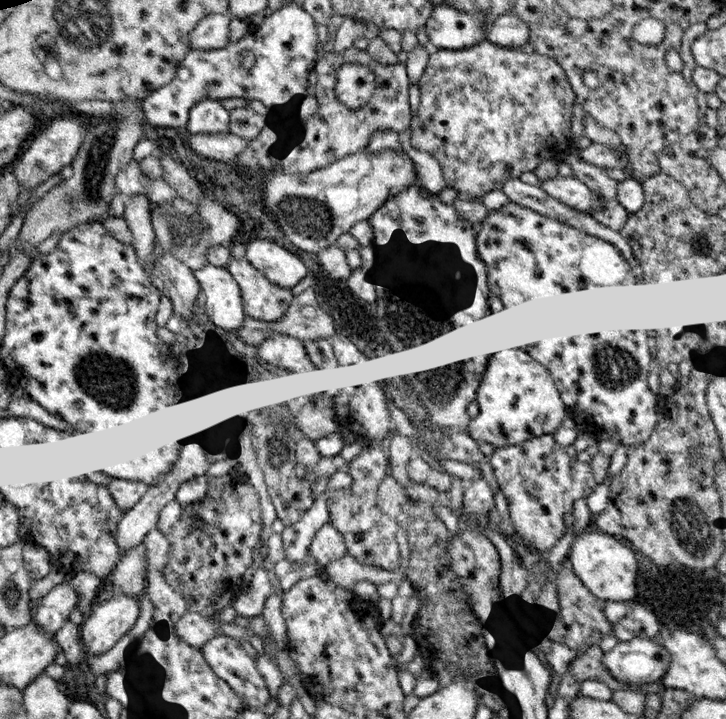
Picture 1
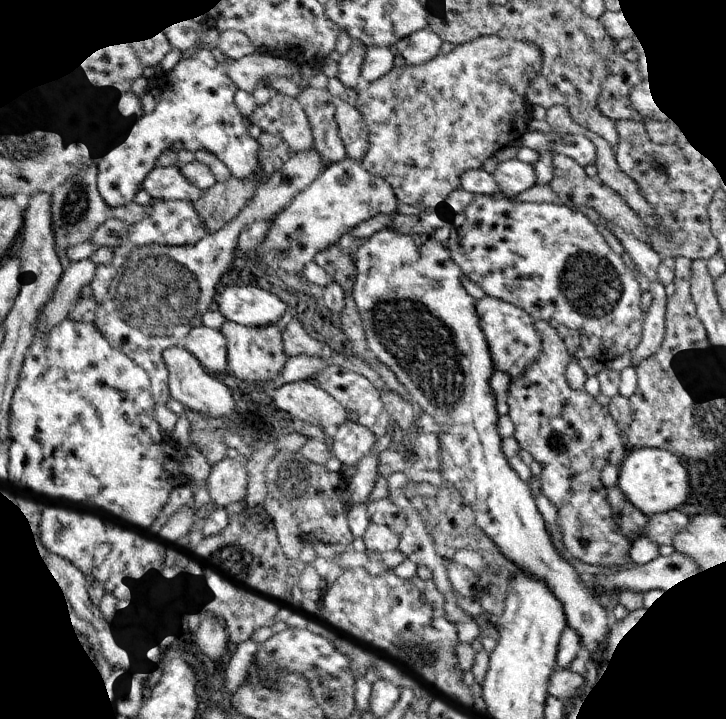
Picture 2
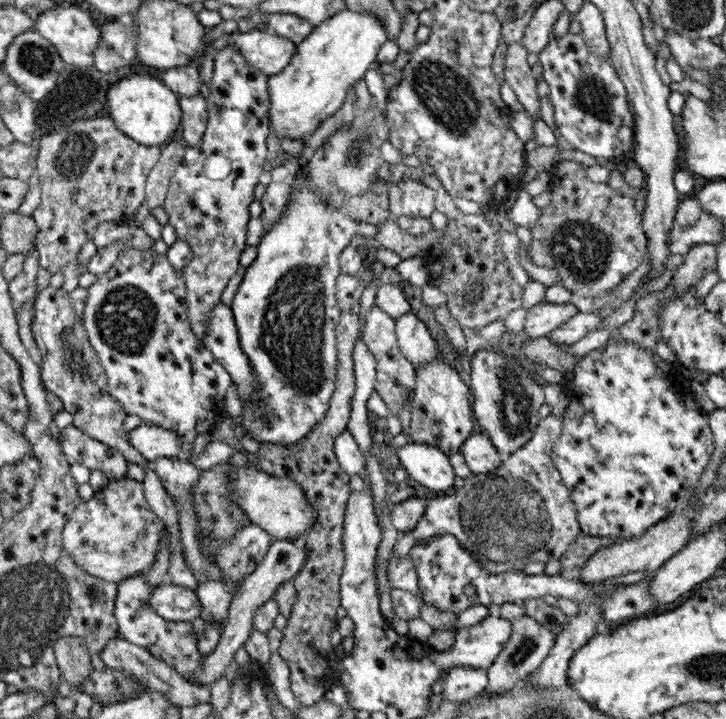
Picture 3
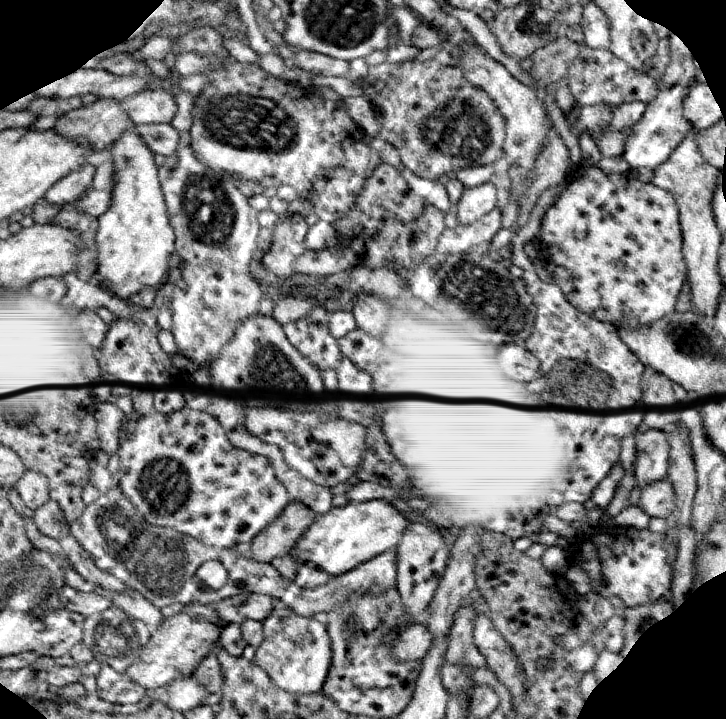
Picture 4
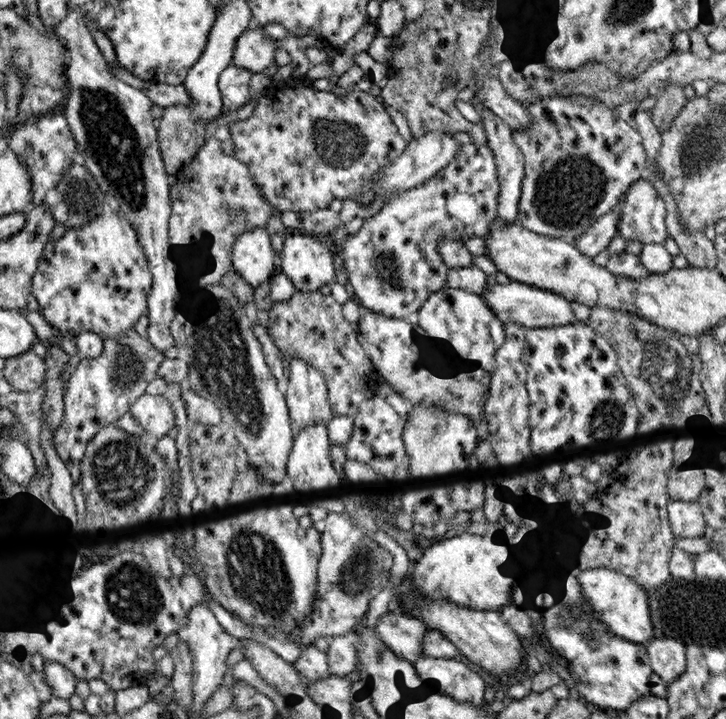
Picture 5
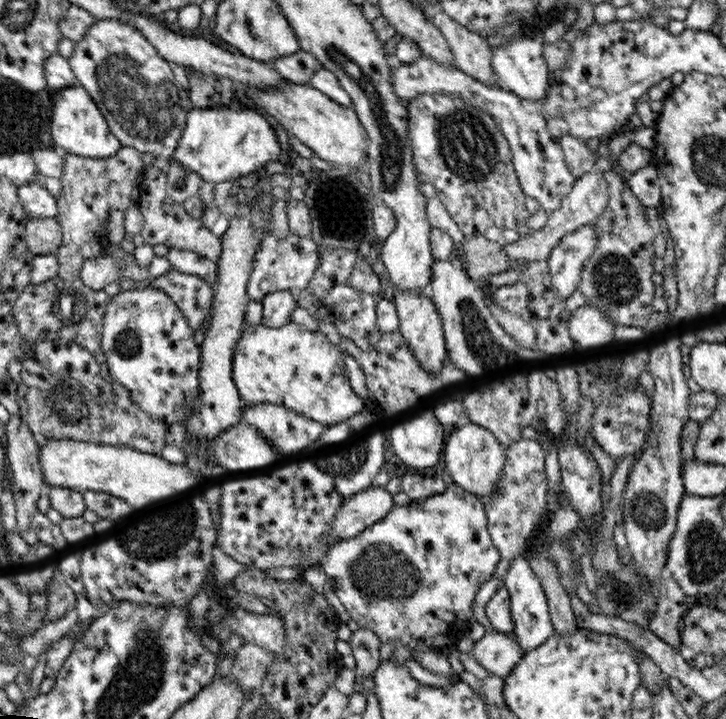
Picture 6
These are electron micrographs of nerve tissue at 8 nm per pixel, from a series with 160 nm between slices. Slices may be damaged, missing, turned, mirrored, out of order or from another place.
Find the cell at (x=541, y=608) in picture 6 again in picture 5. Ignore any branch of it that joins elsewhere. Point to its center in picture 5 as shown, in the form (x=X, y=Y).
(x=200, y=81)

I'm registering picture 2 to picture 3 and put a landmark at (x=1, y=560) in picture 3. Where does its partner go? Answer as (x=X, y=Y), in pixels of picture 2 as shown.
(x=579, y=8)

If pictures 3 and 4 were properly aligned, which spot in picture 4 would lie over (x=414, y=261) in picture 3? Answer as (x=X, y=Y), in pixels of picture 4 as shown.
(x=332, y=268)

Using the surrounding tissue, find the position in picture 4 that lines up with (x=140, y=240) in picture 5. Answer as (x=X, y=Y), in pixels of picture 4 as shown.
(x=615, y=307)

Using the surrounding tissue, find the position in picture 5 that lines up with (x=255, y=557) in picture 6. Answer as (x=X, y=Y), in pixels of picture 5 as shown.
(x=474, y=153)

